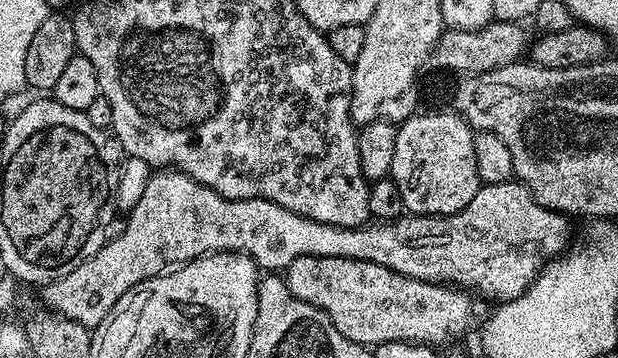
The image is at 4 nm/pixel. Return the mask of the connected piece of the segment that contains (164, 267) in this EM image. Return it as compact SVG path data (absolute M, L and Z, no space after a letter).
M162 168L151 174L154 175L138 194L138 203L130 210L126 227L105 242L96 256L84 260L76 272L68 272L68 276L60 276L60 280L45 283L41 287L42 298L46 301L43 302L45 309L96 328L108 316L108 312L112 312L116 300L120 300L129 290L144 280L165 274L167 270L205 254L247 254L266 272L285 271L292 260L300 256L364 260L380 264L392 272L400 272L405 278L449 284L470 292L479 290L484 297L495 298L495 303L501 304L520 297L534 279L571 245L571 219L543 206L530 189L517 180L479 186L476 196L472 196L466 207L455 214L401 216L394 221L374 220L365 226L344 228L320 224L263 198L225 198L212 188L192 180L181 170Z

